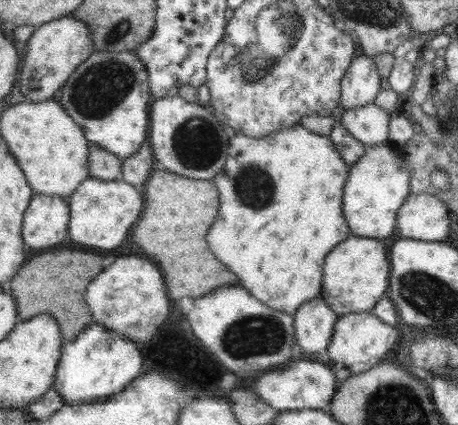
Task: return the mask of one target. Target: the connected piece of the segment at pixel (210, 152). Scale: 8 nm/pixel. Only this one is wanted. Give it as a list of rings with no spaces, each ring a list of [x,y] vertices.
[[[182,97],[156,98],[149,110],[149,143],[156,162],[165,170],[194,180],[212,180],[224,169],[229,138],[222,123],[201,103],[192,104]]]

